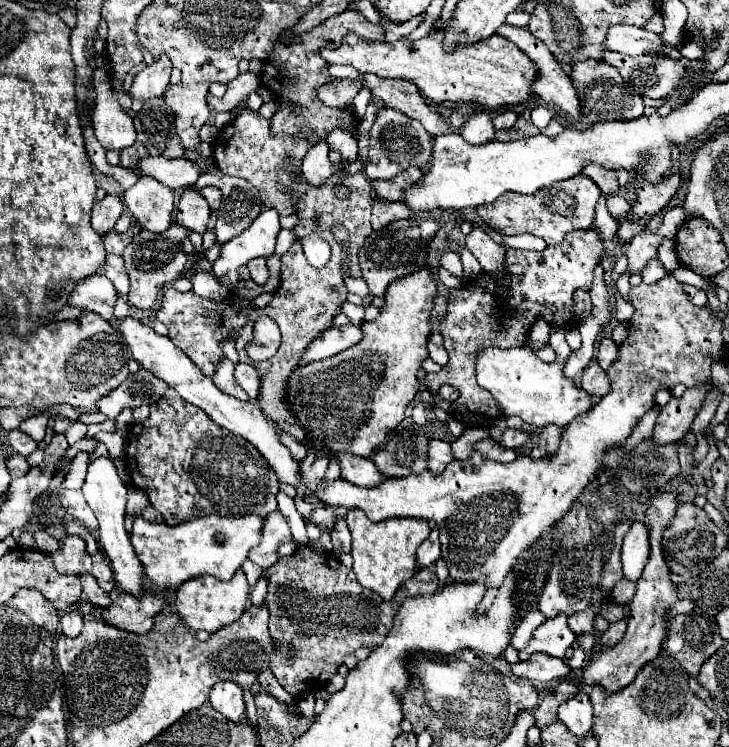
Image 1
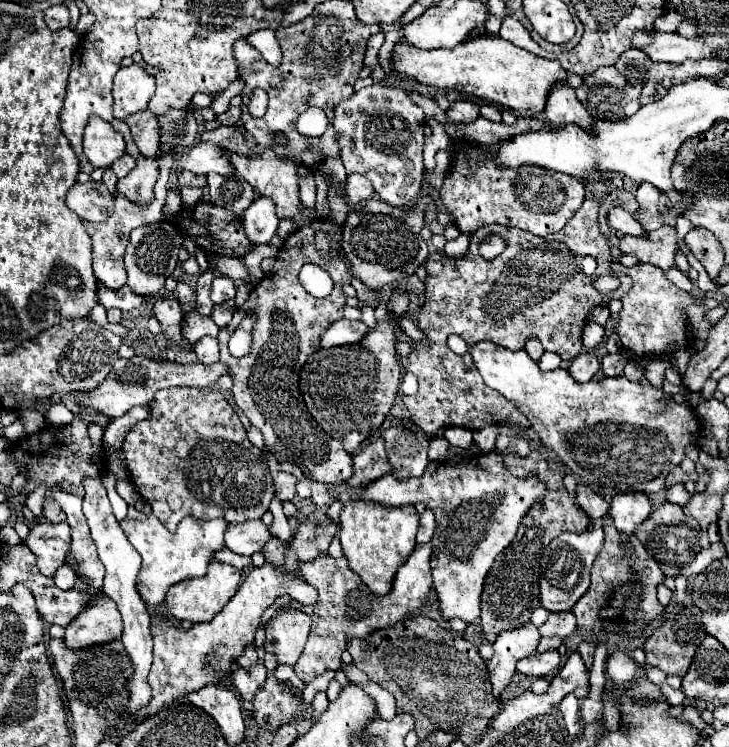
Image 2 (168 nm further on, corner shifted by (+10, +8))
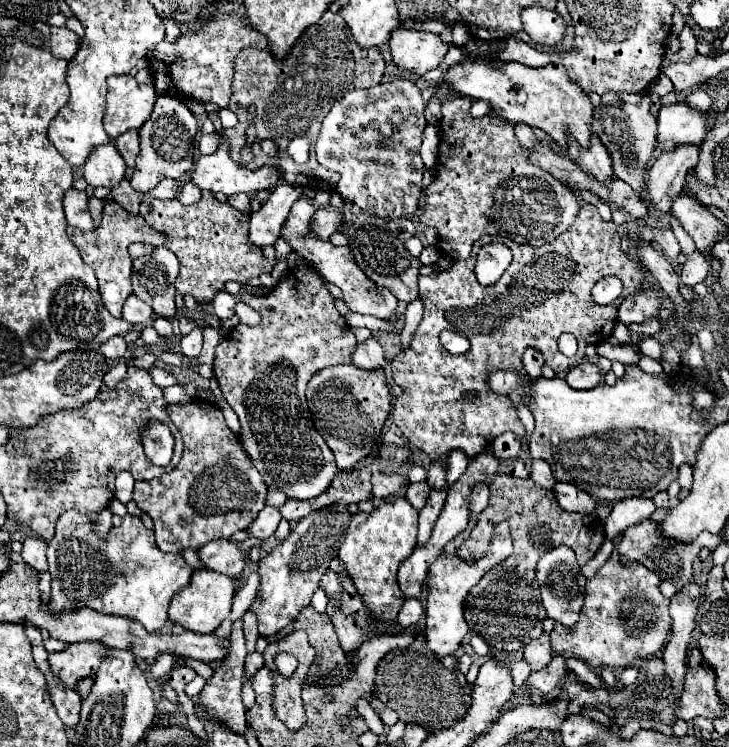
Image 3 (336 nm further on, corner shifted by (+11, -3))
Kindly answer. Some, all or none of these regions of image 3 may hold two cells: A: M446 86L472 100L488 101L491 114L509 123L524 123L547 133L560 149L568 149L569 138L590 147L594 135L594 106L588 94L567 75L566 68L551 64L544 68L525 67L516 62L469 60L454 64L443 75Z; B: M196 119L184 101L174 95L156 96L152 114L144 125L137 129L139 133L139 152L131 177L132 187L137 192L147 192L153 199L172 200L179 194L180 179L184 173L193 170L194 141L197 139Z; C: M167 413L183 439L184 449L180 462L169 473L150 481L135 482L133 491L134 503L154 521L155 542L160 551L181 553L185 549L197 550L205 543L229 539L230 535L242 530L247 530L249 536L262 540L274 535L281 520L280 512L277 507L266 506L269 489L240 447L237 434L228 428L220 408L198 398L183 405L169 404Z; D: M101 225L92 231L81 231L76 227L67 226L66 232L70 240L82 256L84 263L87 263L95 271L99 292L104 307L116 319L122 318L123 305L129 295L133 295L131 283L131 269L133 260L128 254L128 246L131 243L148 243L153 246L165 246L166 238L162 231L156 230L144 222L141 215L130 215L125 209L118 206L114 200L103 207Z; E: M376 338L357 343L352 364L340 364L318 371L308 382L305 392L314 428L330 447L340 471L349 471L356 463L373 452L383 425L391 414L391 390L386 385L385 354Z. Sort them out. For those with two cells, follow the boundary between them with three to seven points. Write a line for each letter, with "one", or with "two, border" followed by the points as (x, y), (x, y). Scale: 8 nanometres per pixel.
A: one
B: two, border (176, 180), (169, 177), (161, 178), (147, 192)
C: two, border (265, 505), (246, 527), (247, 529)
D: one
E: two, border (352, 364), (361, 369), (382, 370)

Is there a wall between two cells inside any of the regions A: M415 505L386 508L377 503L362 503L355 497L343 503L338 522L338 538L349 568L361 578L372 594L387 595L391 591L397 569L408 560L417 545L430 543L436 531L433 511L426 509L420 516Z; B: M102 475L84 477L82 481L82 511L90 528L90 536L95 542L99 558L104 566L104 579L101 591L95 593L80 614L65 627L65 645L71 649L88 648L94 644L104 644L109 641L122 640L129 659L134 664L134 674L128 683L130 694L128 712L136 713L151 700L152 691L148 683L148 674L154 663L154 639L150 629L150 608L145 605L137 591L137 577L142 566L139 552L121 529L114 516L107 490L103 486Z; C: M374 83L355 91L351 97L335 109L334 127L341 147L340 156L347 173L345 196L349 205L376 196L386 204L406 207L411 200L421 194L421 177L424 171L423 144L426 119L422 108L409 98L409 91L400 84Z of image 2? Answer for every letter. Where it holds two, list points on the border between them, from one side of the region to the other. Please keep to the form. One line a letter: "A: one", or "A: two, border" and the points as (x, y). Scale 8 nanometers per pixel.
A: two, border (420, 516), (415, 535), (415, 540), (418, 544)
B: two, border (100, 591), (113, 601), (121, 616), (122, 632), (120, 639)
C: two, border (347, 175), (360, 173), (372, 185), (375, 195)

